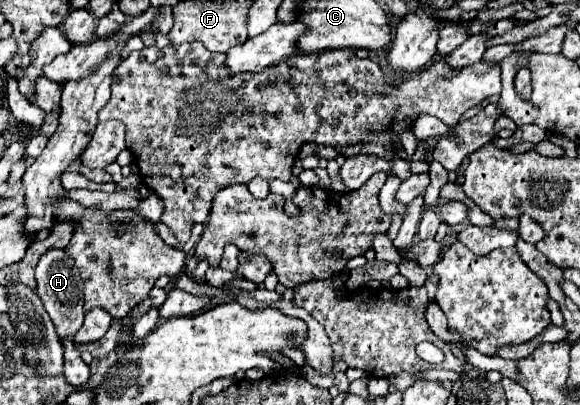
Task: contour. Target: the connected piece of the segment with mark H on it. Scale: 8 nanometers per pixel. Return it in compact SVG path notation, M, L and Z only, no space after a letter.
M52 249L48 253L42 255L42 259L36 265L36 281L38 281L38 297L44 303L44 309L48 311L56 333L60 339L64 337L72 337L84 321L84 311L82 311L82 279L80 279L80 271L76 269L74 261L66 255L64 249Z

